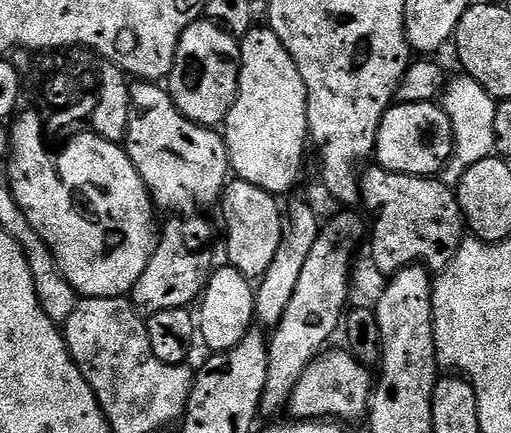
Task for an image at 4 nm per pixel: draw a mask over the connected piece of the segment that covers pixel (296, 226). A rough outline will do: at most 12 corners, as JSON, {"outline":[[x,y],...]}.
{"outline":[[307,204],[285,216],[281,246],[255,288],[255,318],[278,328],[321,220]]}

